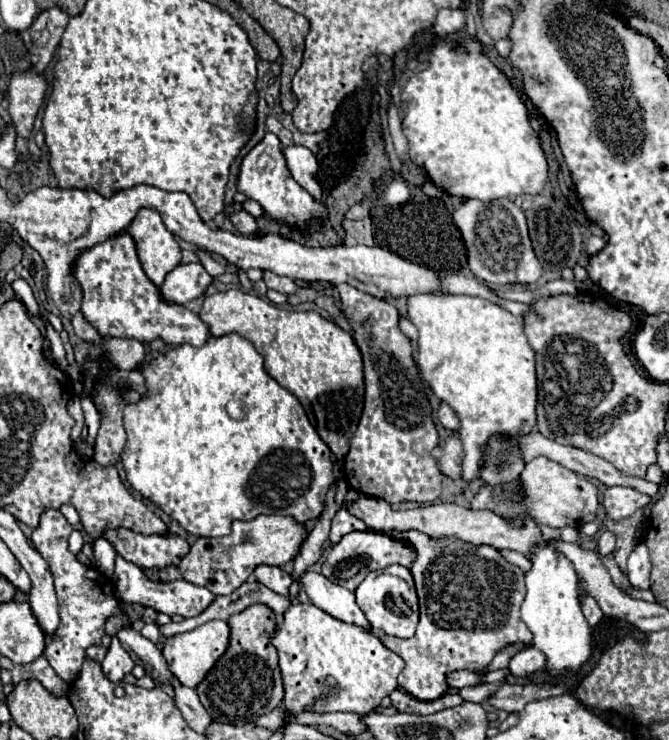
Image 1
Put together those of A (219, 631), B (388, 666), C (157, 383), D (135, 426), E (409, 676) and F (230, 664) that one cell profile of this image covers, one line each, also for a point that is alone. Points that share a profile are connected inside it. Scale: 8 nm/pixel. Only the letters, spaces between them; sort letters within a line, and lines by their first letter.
A
B
C D
E
F

